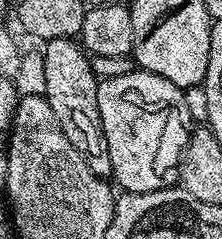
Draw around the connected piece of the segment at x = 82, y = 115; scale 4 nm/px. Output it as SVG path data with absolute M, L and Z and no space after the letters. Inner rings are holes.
M56 38L45 41L41 49L44 54L44 90L60 130L68 134L68 142L86 157L88 166L98 176L106 178L112 173L112 162L108 158L108 142L104 138L104 126L100 122L98 105L98 82L90 65L90 56L77 39Z

